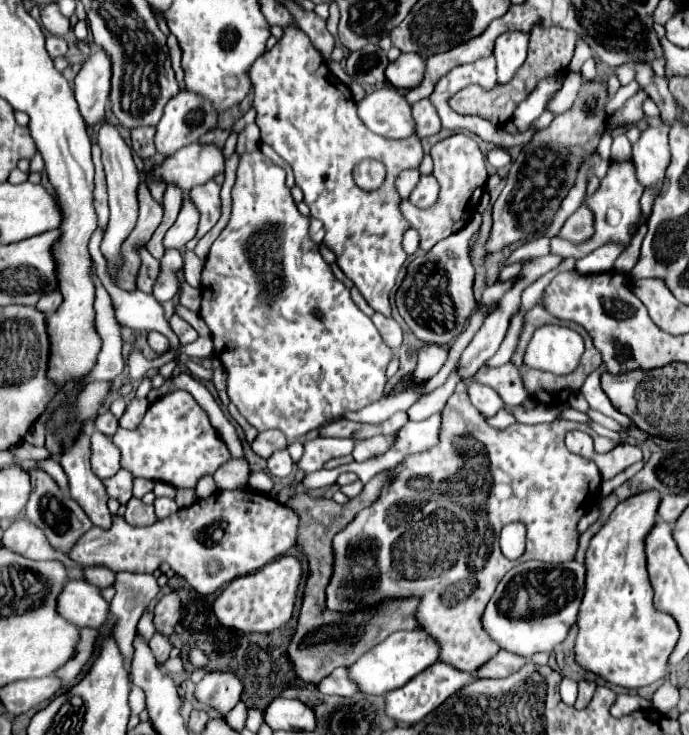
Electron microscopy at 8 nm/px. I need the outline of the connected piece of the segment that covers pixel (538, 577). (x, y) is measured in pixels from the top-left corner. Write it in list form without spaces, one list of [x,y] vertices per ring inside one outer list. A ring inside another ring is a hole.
[[[526,561],[512,569],[496,587],[492,599],[480,617],[486,633],[500,645],[500,649],[532,657],[540,651],[552,651],[562,643],[578,617],[578,607],[584,597],[584,565],[576,561],[544,563]]]

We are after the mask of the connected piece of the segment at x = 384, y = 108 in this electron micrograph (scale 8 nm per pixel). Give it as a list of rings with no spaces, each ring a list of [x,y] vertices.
[[[394,87],[378,89],[358,105],[364,125],[384,139],[404,139],[416,133],[412,105]]]

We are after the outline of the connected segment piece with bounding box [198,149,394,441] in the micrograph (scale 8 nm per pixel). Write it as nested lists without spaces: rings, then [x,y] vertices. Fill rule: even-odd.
[[[256,149],[256,153],[244,153],[238,165],[238,175],[236,175],[236,183],[232,187],[232,215],[228,225],[222,229],[220,237],[212,243],[210,253],[206,257],[204,269],[202,269],[202,301],[200,301],[200,317],[204,319],[204,323],[208,325],[210,333],[212,333],[212,341],[214,341],[214,357],[224,363],[224,369],[228,373],[228,397],[230,401],[238,407],[240,415],[254,425],[258,431],[266,431],[266,429],[280,429],[288,441],[296,441],[300,437],[304,437],[306,433],[320,429],[322,425],[338,419],[342,413],[346,411],[360,411],[362,407],[378,401],[384,395],[384,385],[386,385],[386,367],[394,357],[394,351],[382,341],[382,337],[378,335],[378,329],[374,327],[374,323],[370,321],[370,317],[366,317],[350,299],[350,291],[344,283],[340,283],[338,279],[334,279],[330,265],[322,259],[318,245],[308,237],[308,217],[300,215],[296,209],[296,203],[290,195],[290,189],[284,183],[286,173],[274,165],[268,157],[264,157],[264,153],[260,153],[260,149]],[[320,309],[322,311],[322,319],[314,317],[314,311]]]

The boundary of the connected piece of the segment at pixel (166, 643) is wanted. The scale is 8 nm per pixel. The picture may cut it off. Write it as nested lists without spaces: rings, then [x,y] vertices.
[[[156,631],[156,633],[152,635],[152,639],[150,639],[150,649],[152,649],[156,661],[162,665],[162,663],[168,659],[168,655],[170,655],[172,645],[170,645],[170,639],[168,639],[166,635],[162,635],[162,633]]]

